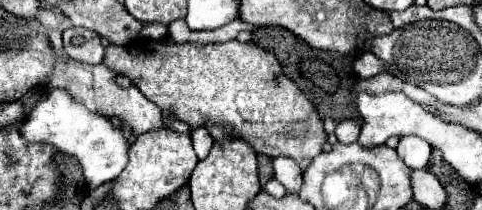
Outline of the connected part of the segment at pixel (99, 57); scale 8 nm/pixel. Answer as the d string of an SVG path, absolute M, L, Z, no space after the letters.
M79 27L63 31L63 49L71 59L81 63L103 63L105 57L101 37L89 29Z

